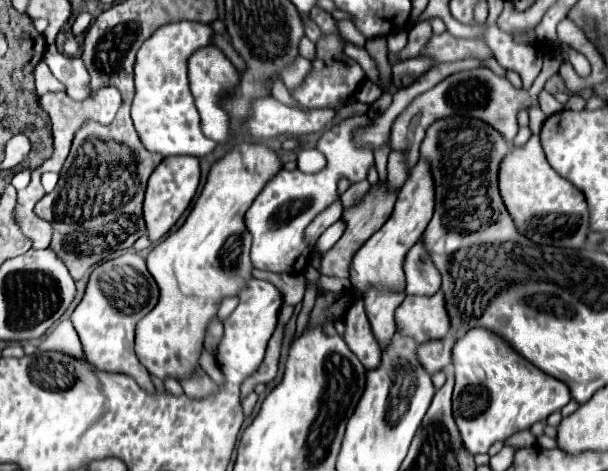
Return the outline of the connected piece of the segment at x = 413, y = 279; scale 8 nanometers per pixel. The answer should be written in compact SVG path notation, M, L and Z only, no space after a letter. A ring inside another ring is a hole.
M422 240L410 248L404 260L404 272L406 292L410 296L432 296L440 290L440 272L436 270L432 258L428 258Z

